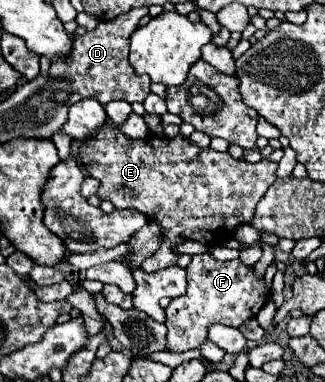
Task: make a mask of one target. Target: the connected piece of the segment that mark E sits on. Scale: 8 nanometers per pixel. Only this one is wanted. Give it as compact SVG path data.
M102 125L90 139L86 139L80 149L80 161L86 167L88 175L100 181L98 197L110 199L116 209L134 209L154 221L162 231L162 245L142 263L146 273L154 273L178 263L178 253L172 251L174 245L184 241L198 241L206 245L216 245L224 239L230 239L240 225L246 225L254 217L256 203L262 199L266 189L276 181L278 165L270 159L262 159L260 163L248 163L244 159L234 159L228 153L218 153L212 147L200 149L198 145L190 143L186 137L176 135L174 139L166 137L164 133L148 131L144 141L134 141L126 137L120 127Z

